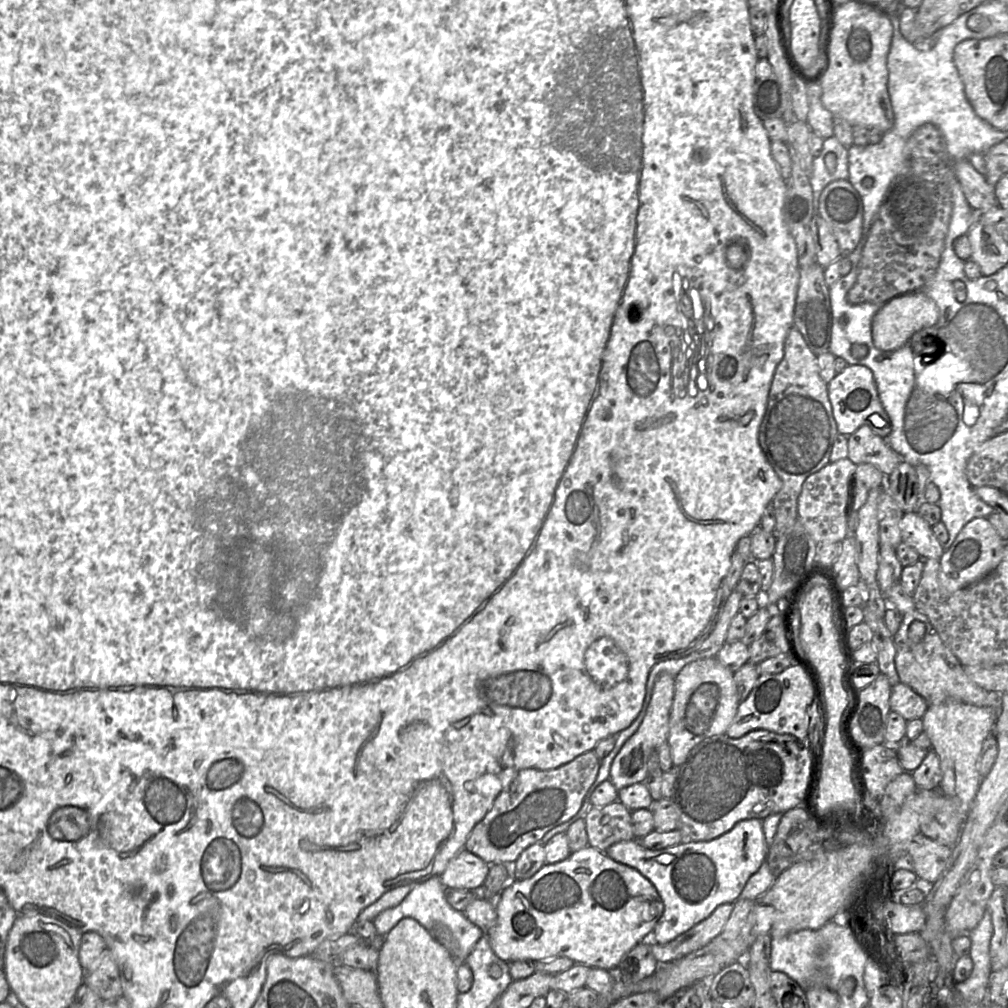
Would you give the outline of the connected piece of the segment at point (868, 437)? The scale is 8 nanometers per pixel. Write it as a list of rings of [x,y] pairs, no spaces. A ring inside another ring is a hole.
[[[867,425],[848,436],[847,458],[855,465],[872,464],[886,477],[903,461],[886,440],[876,435]]]

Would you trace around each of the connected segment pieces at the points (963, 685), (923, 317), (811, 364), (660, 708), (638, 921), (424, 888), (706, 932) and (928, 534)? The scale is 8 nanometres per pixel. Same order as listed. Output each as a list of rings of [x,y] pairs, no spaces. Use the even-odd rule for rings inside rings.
[[[917,609],[902,616],[893,641],[896,647],[895,666],[900,681],[922,696],[929,706],[958,700],[978,707],[994,708],[998,714],[1001,694],[985,690],[969,679],[964,667],[943,643],[928,618]]]
[[[923,291],[900,295],[888,301],[872,320],[872,339],[876,348],[891,352],[901,348],[917,331],[933,326],[939,318],[936,303]]]
[[[792,327],[785,339],[783,358],[773,376],[758,434],[761,449],[782,481],[782,488],[771,501],[776,519],[773,532],[776,539],[798,520],[802,485],[810,475],[831,463],[830,455],[837,435],[828,384],[821,378],[817,356],[809,349],[801,333]]]
[[[666,672],[659,674],[653,688],[646,714],[637,731],[625,742],[614,758],[609,780],[619,791],[635,783],[644,783],[648,773],[648,760],[652,752],[668,742],[670,712],[675,692],[675,677]]]
[[[586,846],[585,848],[572,853],[568,858],[566,858],[563,861],[554,863],[554,864],[545,864],[534,876],[532,876],[529,879],[526,880],[516,880],[516,879],[511,879],[507,885],[507,887],[502,890],[502,892],[499,894],[499,896],[495,900],[495,907],[497,910],[497,923],[496,925],[491,928],[487,933],[487,937],[489,939],[490,946],[493,950],[493,952],[503,961],[505,962],[513,962],[513,961],[519,961],[519,960],[532,960],[532,961],[540,961],[540,960],[550,960],[550,959],[555,959],[555,958],[560,958],[560,957],[567,957],[571,959],[575,964],[582,964],[585,966],[588,966],[590,968],[599,968],[603,970],[607,970],[610,972],[614,972],[616,976],[616,969],[621,962],[623,956],[628,953],[630,950],[632,950],[636,945],[646,942],[647,940],[650,939],[652,932],[657,924],[657,922],[660,920],[660,918],[663,915],[664,912],[664,903],[662,901],[662,898],[660,897],[657,889],[654,887],[654,885],[646,878],[644,877],[640,872],[638,872],[636,869],[627,866],[625,864],[619,863],[611,859],[605,852],[599,851],[598,849],[591,847],[591,846]]]
[[[437,875],[431,877],[425,882],[413,885],[409,895],[398,906],[382,911],[373,920],[377,934],[380,936],[386,936],[403,918],[412,918],[416,920],[426,930],[428,930],[432,936],[433,930],[436,926],[445,926],[452,932],[457,941],[459,950],[457,961],[459,963],[465,963],[477,942],[484,935],[484,932],[481,928],[467,919],[463,912],[455,910],[448,903],[445,897],[446,888],[448,887],[445,887],[442,884],[440,876]]]
[[[732,903],[721,904],[708,918],[674,940],[662,945],[651,943],[654,957],[660,964],[670,963],[705,947],[722,932],[732,910]]]
[[[917,511],[906,512],[900,520],[902,542],[914,548],[921,559],[939,560],[945,552],[932,527]]]

